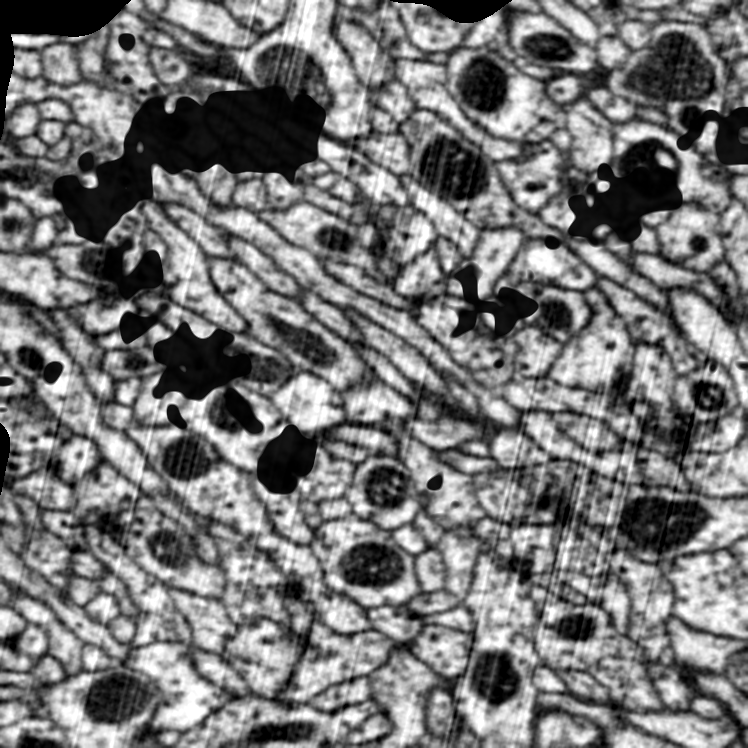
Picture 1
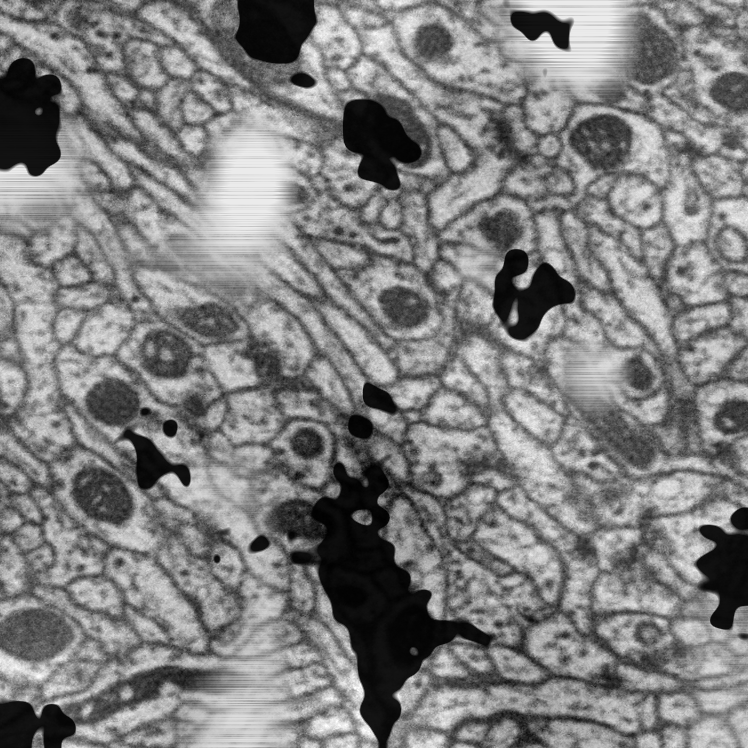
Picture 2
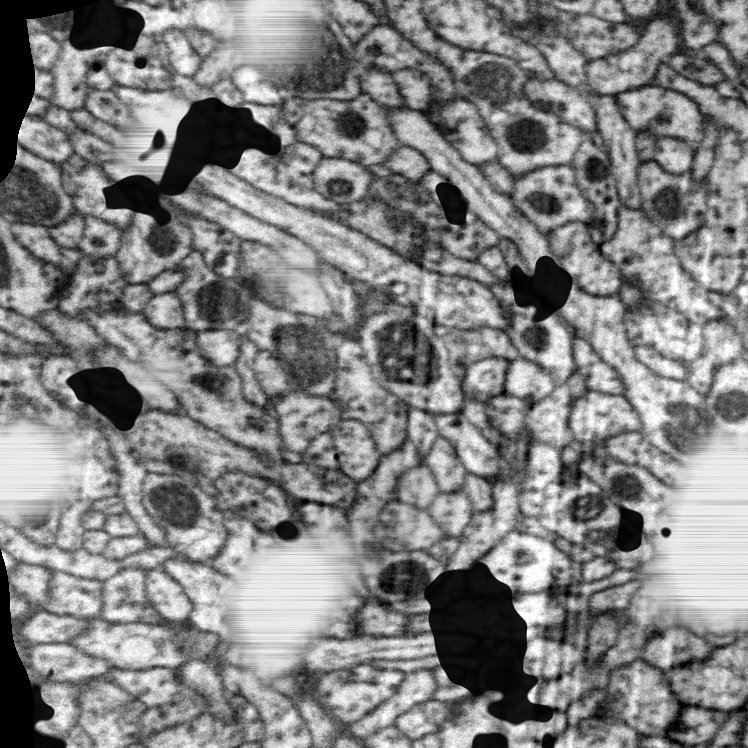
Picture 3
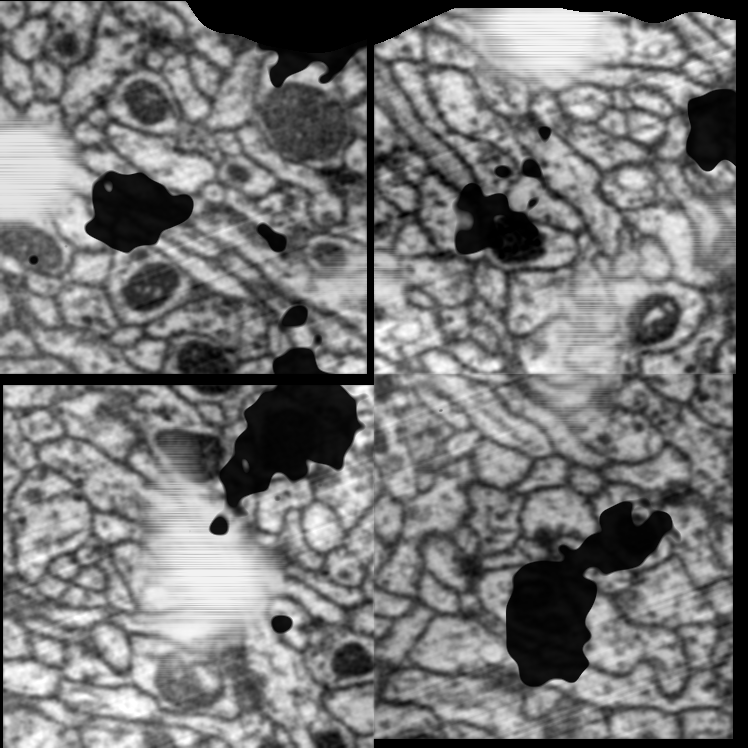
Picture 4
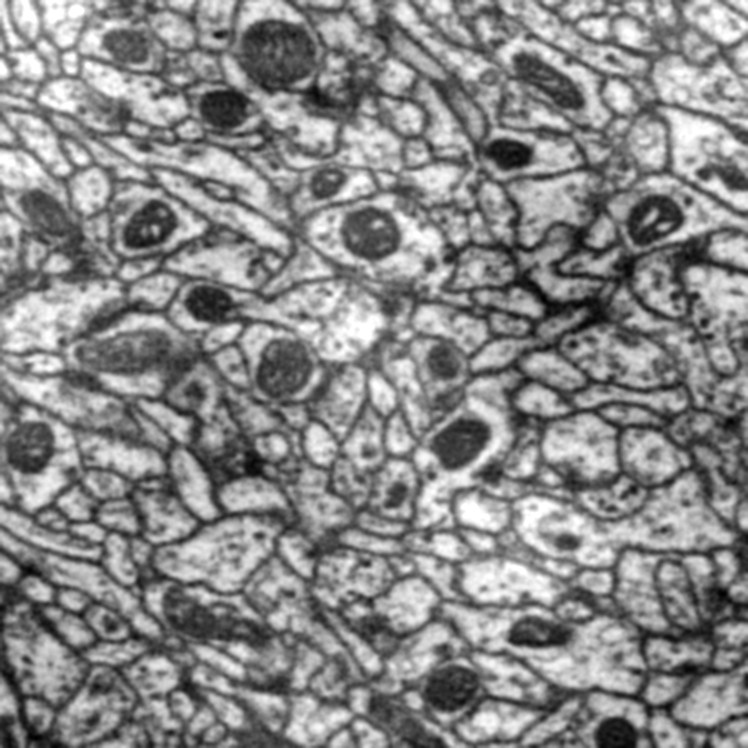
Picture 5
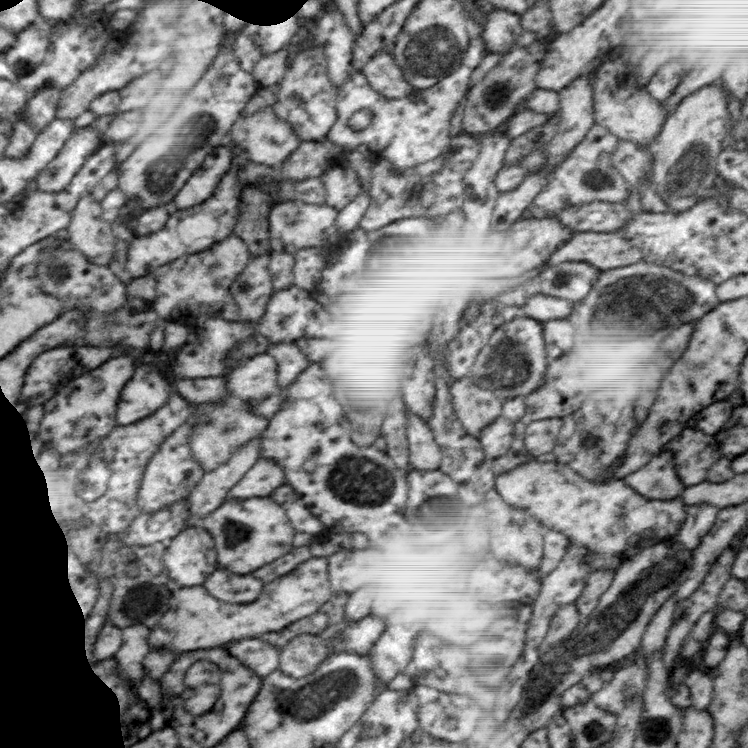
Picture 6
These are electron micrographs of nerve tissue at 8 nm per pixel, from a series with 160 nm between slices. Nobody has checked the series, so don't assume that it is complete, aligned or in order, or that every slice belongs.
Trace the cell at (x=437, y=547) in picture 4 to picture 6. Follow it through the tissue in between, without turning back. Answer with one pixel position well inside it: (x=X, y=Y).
(x=350, y=572)

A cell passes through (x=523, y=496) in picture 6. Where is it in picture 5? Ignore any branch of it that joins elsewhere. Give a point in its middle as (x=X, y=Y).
(x=222, y=555)

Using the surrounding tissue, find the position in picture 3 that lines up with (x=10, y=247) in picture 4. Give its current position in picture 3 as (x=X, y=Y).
(x=27, y=214)

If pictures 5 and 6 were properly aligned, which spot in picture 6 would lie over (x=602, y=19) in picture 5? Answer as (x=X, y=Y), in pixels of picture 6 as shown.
(x=113, y=118)

